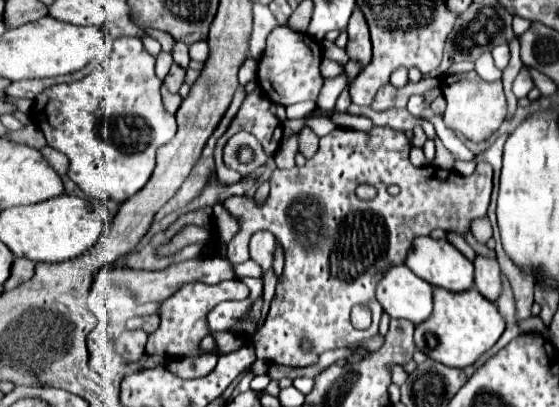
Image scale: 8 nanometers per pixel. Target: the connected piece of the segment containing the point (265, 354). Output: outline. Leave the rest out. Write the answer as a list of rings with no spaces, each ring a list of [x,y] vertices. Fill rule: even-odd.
[[[337,127],[329,135],[321,137],[319,151],[311,159],[307,159],[303,167],[273,171],[269,179],[271,193],[263,207],[259,207],[249,197],[225,199],[227,211],[241,221],[241,231],[227,245],[231,263],[237,265],[249,259],[249,237],[261,229],[271,231],[285,251],[285,269],[283,275],[277,279],[275,299],[271,301],[265,323],[251,337],[257,359],[291,367],[307,367],[317,363],[319,355],[325,351],[347,347],[351,343],[377,335],[383,309],[375,299],[375,285],[387,269],[405,263],[405,255],[411,249],[413,239],[419,235],[429,235],[437,227],[463,235],[465,231],[469,231],[469,223],[473,219],[487,213],[493,187],[493,169],[489,163],[477,163],[475,173],[463,177],[455,171],[445,171],[435,165],[415,167],[409,161],[409,151],[411,145],[403,131],[393,131],[391,127],[373,127],[369,133],[363,133]],[[361,183],[373,185],[377,189],[377,197],[373,201],[357,199],[355,189]],[[389,185],[397,185],[401,193],[397,197],[389,195]],[[357,303],[367,305],[373,313],[373,323],[367,331],[357,331],[349,321],[351,307]],[[303,343],[309,343],[307,351],[303,349]]]

